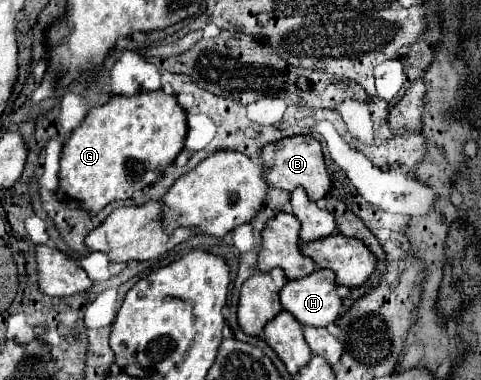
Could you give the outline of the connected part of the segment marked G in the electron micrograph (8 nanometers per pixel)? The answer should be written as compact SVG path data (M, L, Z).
M155 90L135 96L111 96L107 104L91 108L83 124L65 142L59 188L95 214L109 202L127 200L133 192L157 182L183 150L185 136L187 114L173 94Z

